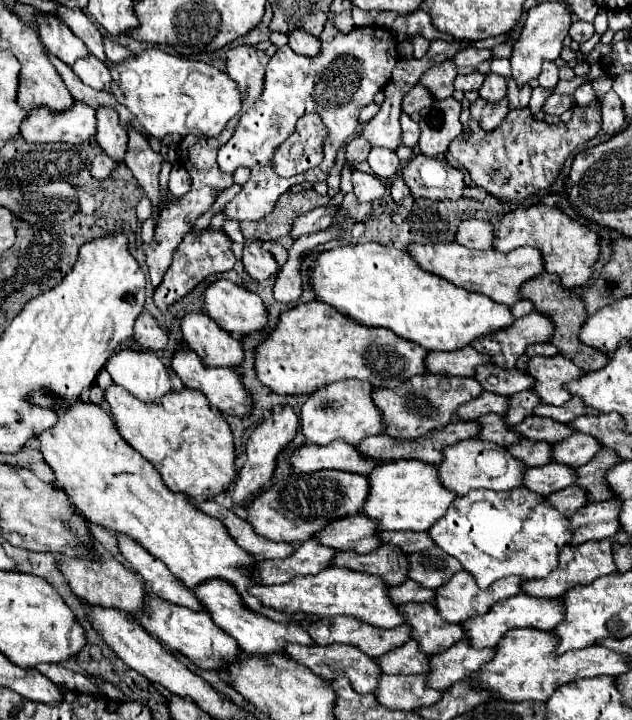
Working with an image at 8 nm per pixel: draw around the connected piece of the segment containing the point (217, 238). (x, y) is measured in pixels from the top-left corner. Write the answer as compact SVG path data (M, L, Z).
M204 230L200 234L186 234L184 240L174 250L174 260L168 272L164 274L162 284L154 292L154 304L160 312L166 312L172 304L176 304L180 298L188 296L200 282L204 282L212 274L224 274L236 266L236 258L230 252L230 238L222 230Z

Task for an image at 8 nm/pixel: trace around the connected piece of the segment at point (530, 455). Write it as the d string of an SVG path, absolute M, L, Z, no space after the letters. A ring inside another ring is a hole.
M522 438L522 442L508 448L514 458L526 462L526 466L544 466L546 462L552 462L552 446L548 442L534 442L528 438Z

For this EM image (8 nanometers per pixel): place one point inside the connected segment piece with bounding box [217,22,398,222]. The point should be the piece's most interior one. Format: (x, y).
(352, 67)

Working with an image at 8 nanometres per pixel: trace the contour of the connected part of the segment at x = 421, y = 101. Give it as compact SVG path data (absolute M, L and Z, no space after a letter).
M414 86L402 100L402 112L406 114L414 114L414 112L420 112L422 108L428 108L430 104L434 102L434 98L430 100L430 94L426 94L426 88L424 86Z

